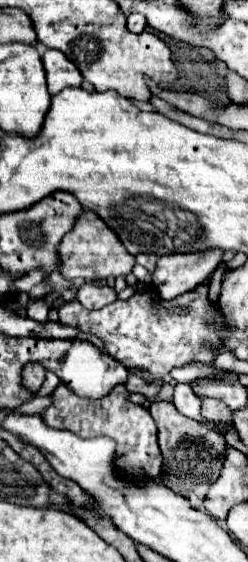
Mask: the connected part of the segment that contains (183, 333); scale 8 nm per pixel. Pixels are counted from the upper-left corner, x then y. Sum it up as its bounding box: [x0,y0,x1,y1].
[58,283,226,379]

